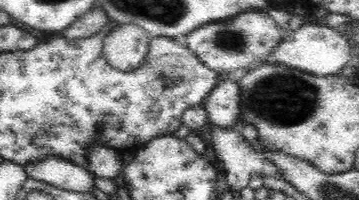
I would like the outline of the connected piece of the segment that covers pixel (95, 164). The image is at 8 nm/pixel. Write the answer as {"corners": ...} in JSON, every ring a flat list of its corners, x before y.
{"corners":[[94,142,88,150,88,164,86,164,86,167,96,177,110,178,114,181,114,178,122,172,125,165,126,163,124,163,120,152,113,148,106,148,103,144]]}

